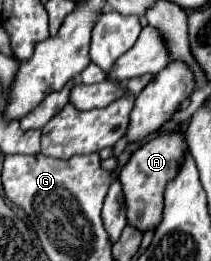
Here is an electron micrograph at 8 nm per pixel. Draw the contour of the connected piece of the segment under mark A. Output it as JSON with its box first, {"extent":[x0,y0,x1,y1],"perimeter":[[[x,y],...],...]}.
{"extent":[119,134,187,232],"perimeter":[[[163,134],[145,142],[137,152],[133,152],[133,156],[129,158],[129,162],[123,166],[119,174],[129,226],[135,226],[137,230],[143,230],[143,232],[159,226],[163,216],[165,184],[177,176],[185,150],[187,150],[187,142],[183,134]]]}

